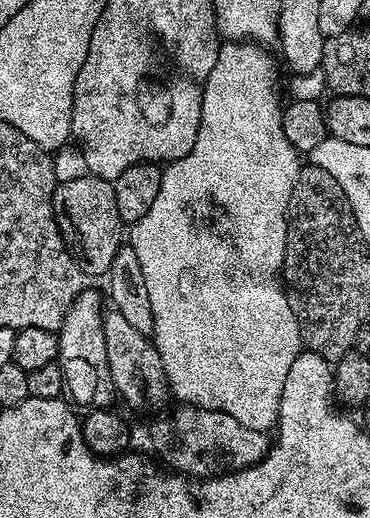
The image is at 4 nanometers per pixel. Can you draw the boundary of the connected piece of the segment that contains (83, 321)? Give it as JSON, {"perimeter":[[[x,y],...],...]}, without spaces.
{"perimeter":[[[82,291],[76,298],[76,302],[72,302],[62,327],[57,333],[58,360],[62,365],[62,373],[64,374],[62,390],[68,397],[69,403],[74,406],[79,406],[78,404],[85,402],[86,384],[98,384],[94,388],[94,396],[98,399],[95,401],[99,405],[106,406],[111,403],[109,401],[111,393],[107,386],[112,385],[112,374],[108,370],[108,354],[104,350],[104,326],[102,325],[102,313],[104,311],[102,300],[104,304],[104,296],[101,291],[99,292]]]}

